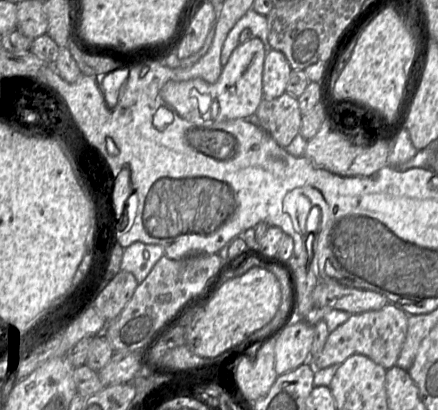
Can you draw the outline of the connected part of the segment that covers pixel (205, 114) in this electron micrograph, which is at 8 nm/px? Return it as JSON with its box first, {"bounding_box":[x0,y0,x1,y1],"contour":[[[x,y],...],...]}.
{"bounding_box":[161,37,266,123],"contour":[[[253,37],[239,44],[223,66],[219,79],[210,84],[201,78],[168,81],[161,89],[161,98],[183,119],[193,123],[220,123],[254,114],[263,99],[262,74],[266,51],[263,42]]]}

